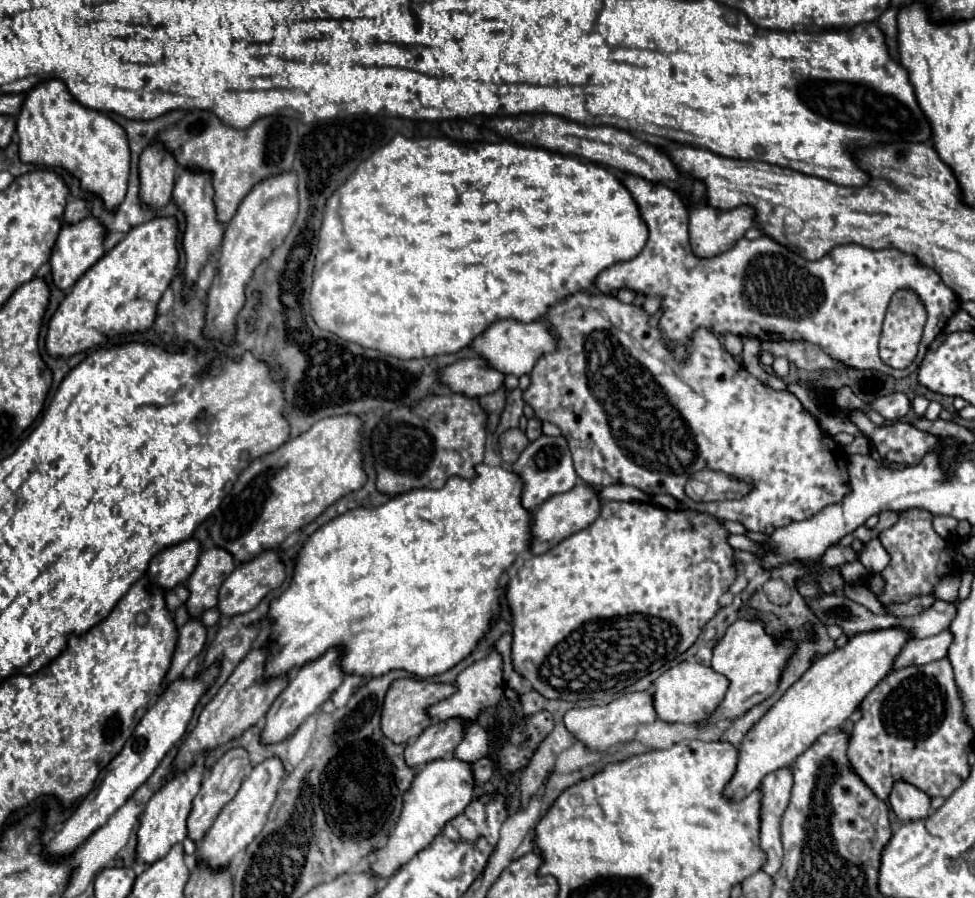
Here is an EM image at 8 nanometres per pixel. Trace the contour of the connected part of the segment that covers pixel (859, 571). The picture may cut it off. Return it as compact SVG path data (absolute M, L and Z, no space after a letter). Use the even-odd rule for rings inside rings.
M852 561L852 563L846 563L846 565L840 567L840 575L850 583L850 581L864 579L868 575L868 571L866 571L866 567L860 561Z

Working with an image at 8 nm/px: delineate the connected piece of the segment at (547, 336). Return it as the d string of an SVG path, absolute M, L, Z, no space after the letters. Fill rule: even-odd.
M504 319L504 321L492 323L482 335L478 335L472 341L472 349L482 359L486 359L486 363L490 363L490 367L494 367L496 371L522 377L534 369L534 363L538 361L540 355L556 349L556 337L550 333L546 321L522 323L522 321L514 321L514 319Z

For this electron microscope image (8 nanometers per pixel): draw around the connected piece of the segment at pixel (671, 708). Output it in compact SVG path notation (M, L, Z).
M682 661L674 665L672 669L664 671L650 687L652 699L654 699L654 709L658 713L658 719L668 721L668 723L686 723L694 725L698 721L706 721L712 711L720 705L720 701L726 695L730 681L724 675L718 675L712 667L706 667L696 661Z

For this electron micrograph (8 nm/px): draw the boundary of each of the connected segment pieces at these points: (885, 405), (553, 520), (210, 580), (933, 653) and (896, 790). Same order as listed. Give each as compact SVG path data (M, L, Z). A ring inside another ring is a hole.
M892 393L892 395L886 395L886 397L880 397L872 403L872 407L888 421L888 423L894 423L894 421L900 421L908 409L910 409L910 399L906 393Z
M576 485L574 489L562 493L562 495L552 495L542 507L536 509L534 519L532 519L532 541L530 541L530 553L532 555L542 555L562 539L586 529L596 517L600 515L600 499L598 491L592 485Z
M218 547L202 551L194 573L186 581L186 587L190 593L186 599L186 607L192 619L216 607L218 589L232 571L234 571L234 559L228 551Z
M942 631L942 633L926 637L926 639L910 639L902 647L902 651L896 655L896 659L892 663L892 671L896 671L898 667L926 665L930 661L944 659L950 643L952 643L952 633L950 631Z
M906 781L894 783L890 803L900 819L926 819L930 811L930 797Z

